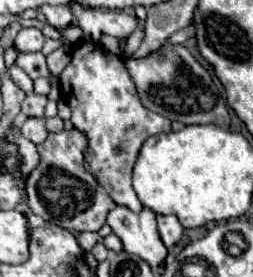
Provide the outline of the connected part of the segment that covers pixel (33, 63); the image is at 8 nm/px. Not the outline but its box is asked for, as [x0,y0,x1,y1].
[16,52,60,100]

